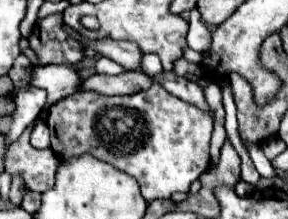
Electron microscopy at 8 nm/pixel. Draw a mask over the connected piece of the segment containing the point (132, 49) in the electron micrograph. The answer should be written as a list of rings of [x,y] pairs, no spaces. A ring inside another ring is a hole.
[[[78,38],[88,48],[98,50],[102,56],[112,58],[118,62],[124,70],[136,70],[142,72],[142,50],[134,42],[86,42],[86,38]]]

